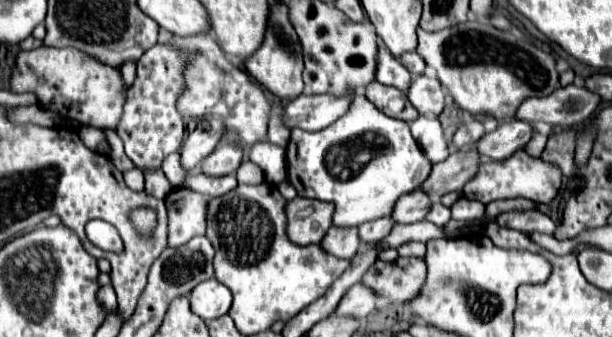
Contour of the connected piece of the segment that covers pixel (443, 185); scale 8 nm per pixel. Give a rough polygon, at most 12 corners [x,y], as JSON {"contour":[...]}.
{"contour":[[452,152],[420,190],[432,200],[458,192],[478,170],[478,152]]}

